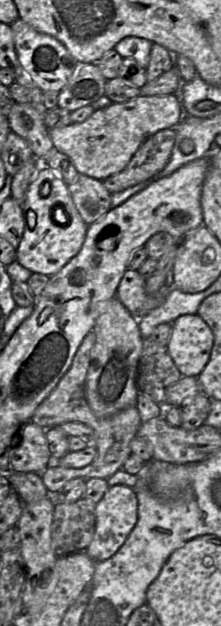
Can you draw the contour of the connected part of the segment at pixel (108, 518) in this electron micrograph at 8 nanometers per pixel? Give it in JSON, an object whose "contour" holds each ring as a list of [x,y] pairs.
{"contour":[[[115,485],[96,504],[96,529],[85,552],[95,562],[112,557],[124,544],[138,519],[134,488]]]}

